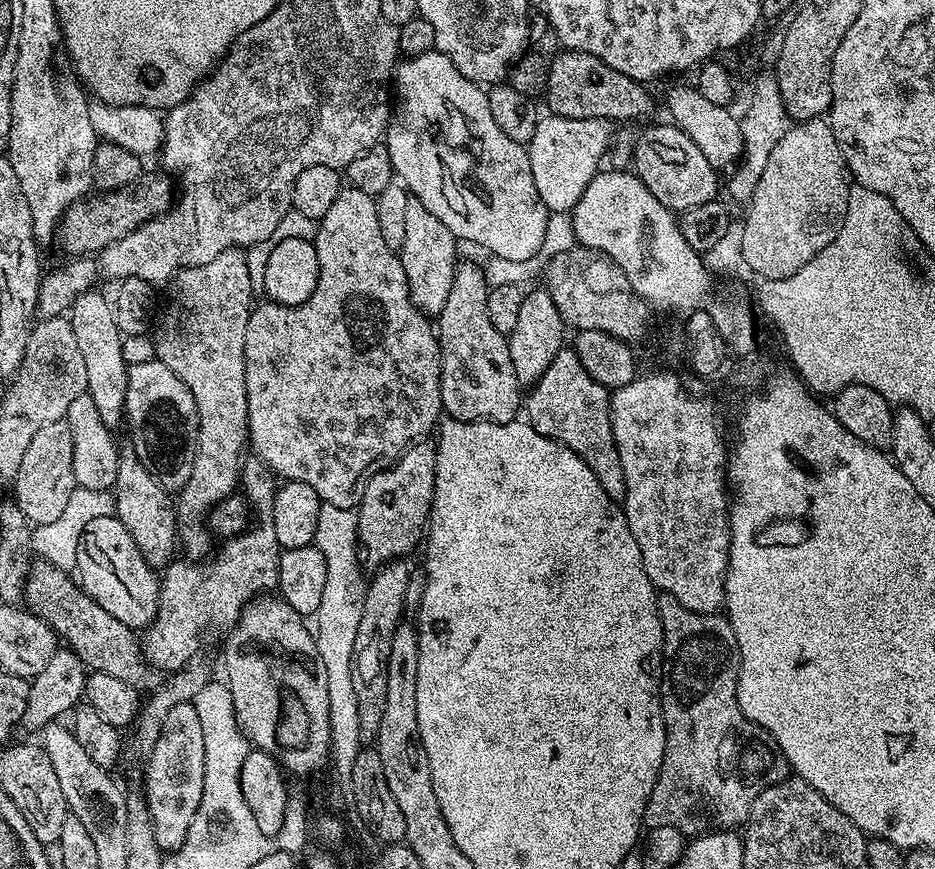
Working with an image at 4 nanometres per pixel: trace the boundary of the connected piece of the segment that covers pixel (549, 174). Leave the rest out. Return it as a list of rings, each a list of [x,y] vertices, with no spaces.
[[[547,115],[537,119],[534,136],[526,146],[530,168],[535,189],[545,208],[554,214],[566,214],[576,207],[586,186],[599,171],[598,164],[606,152],[608,142],[599,121]]]

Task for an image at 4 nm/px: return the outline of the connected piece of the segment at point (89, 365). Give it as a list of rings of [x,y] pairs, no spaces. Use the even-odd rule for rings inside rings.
[[[100,290],[84,292],[74,302],[70,319],[74,326],[74,338],[82,358],[86,358],[86,382],[90,398],[94,398],[94,407],[102,417],[102,422],[113,430],[125,423],[124,407],[126,406],[126,382],[128,381],[129,364],[123,360],[123,342],[116,321],[116,310],[111,299],[108,300]]]

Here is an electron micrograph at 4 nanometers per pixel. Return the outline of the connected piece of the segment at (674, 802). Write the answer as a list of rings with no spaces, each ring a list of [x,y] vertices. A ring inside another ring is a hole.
[[[671,598],[661,599],[658,607],[660,610],[662,630],[664,631],[664,651],[658,673],[658,695],[660,698],[660,716],[664,719],[664,729],[666,730],[666,750],[664,751],[664,761],[660,767],[656,785],[646,802],[643,827],[651,830],[653,828],[661,828],[662,826],[670,826],[688,838],[695,838],[709,831],[711,828],[716,830],[735,829],[737,827],[735,824],[743,825],[747,821],[748,812],[752,809],[754,798],[758,798],[758,794],[764,788],[769,788],[770,785],[778,783],[778,781],[785,779],[789,775],[788,760],[782,755],[775,742],[772,741],[767,730],[765,728],[759,728],[754,722],[746,719],[738,706],[736,679],[738,678],[738,670],[740,669],[740,658],[736,650],[734,630],[728,625],[727,619],[720,614],[691,612],[690,610],[686,610],[678,601]]]

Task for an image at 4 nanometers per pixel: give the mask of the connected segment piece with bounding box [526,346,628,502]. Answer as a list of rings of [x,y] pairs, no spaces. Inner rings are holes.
[[[565,346],[560,349],[554,362],[550,362],[546,374],[542,374],[531,385],[529,392],[532,393],[526,396],[527,423],[538,430],[538,434],[560,441],[574,454],[578,454],[578,458],[582,458],[586,466],[594,470],[594,478],[598,478],[608,497],[617,502],[623,501],[628,491],[618,446],[612,433],[609,389],[594,382],[594,378],[586,374],[586,366],[582,366],[575,350]]]

